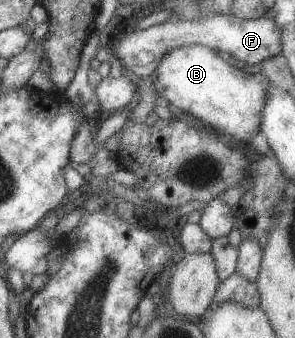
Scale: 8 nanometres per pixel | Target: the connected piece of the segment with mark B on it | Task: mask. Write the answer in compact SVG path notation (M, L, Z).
M199 44L180 46L170 51L167 56L161 58L160 64L151 74L150 79L157 90L160 102L168 103L196 124L210 125L212 129L218 129L220 133L228 133L228 138L232 137L236 141L244 139L246 143L250 143L253 135L260 132L261 112L265 105L270 81L262 73L256 75L244 73L242 68L232 66L221 53L216 53L207 46Z

